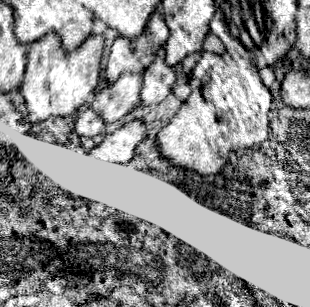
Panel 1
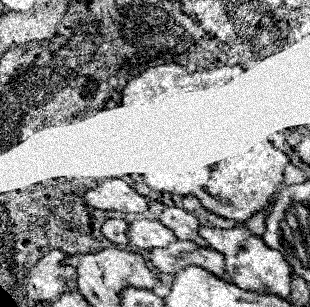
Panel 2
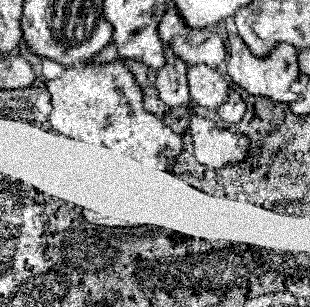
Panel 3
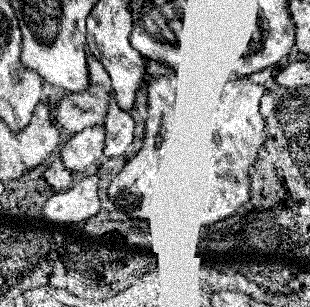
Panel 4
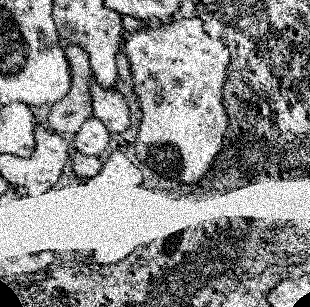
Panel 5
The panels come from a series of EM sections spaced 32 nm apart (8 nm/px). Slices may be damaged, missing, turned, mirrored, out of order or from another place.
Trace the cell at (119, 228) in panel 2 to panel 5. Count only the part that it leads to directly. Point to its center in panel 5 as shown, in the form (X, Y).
(87, 168)

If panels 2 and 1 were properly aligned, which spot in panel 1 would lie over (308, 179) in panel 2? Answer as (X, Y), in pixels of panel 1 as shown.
(275, 67)

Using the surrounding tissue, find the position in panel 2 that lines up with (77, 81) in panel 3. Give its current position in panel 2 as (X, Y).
(263, 182)

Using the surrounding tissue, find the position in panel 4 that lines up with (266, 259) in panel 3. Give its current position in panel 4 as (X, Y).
(46, 246)

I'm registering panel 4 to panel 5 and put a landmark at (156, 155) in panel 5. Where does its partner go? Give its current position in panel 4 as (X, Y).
(122, 196)

